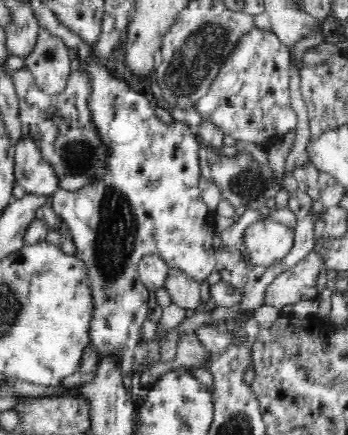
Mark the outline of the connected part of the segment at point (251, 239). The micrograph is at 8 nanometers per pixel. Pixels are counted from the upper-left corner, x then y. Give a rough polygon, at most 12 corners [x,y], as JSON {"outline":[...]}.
{"outline":[[259,219],[243,231],[252,265],[268,266],[295,248],[294,230]]}

